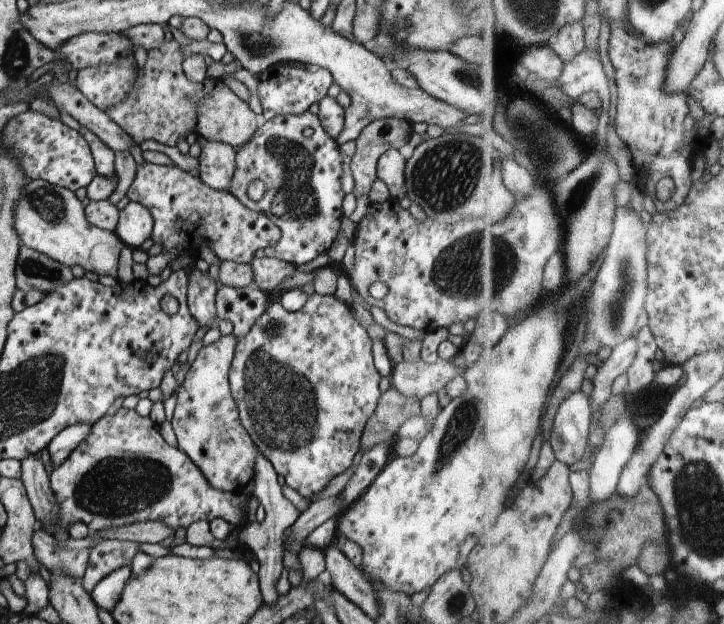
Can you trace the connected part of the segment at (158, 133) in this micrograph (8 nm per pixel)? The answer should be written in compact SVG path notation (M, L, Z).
M175 39L150 50L144 68L137 68L130 94L104 112L138 145L146 139L176 147L178 140L186 139L188 132L204 136L207 141L226 142L235 149L250 142L258 128L258 116L248 103L240 100L220 77L190 82L182 68L183 59L180 44Z

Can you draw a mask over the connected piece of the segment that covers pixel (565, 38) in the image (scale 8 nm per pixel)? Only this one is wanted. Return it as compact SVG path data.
M578 21L576 24L568 24L551 40L550 48L556 54L560 54L566 62L572 62L587 49L586 24Z

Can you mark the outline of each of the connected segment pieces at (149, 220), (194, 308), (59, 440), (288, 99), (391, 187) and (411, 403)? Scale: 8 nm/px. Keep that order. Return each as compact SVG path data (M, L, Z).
M130 201L120 210L114 230L121 242L133 249L145 248L152 234L153 218L142 203Z
M191 268L189 270L190 284L188 285L188 302L192 316L201 327L212 328L217 326L216 294L217 280L210 277L209 272Z
M74 424L65 428L47 446L52 467L62 466L62 463L72 454L72 451L88 438L91 424Z
M282 63L269 66L263 73L257 76L258 98L262 104L263 122L268 122L280 114L302 114L314 102L320 102L333 84L333 76L329 70L324 68L310 68L307 66L297 66L289 63Z
M388 150L378 159L377 176L386 184L391 198L406 196L404 168L405 161L397 150Z
M392 386L380 395L377 404L374 414L370 415L361 432L361 446L364 449L362 454L391 437L393 430L407 418L421 415L420 401L402 396L402 393Z

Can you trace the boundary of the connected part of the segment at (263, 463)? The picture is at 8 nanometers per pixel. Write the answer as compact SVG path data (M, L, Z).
M258 452L258 456L256 456L254 462L253 482L255 484L253 495L256 495L258 500L263 503L265 519L262 523L247 523L239 529L240 534L238 534L238 539L239 543L244 543L250 547L256 555L257 559L255 564L258 565L257 571L259 573L263 604L274 606L279 596L276 590L276 580L278 580L280 572L285 568L282 561L284 551L282 536L286 528L290 528L296 522L301 512L290 500L284 497L284 494L282 494L282 486L278 483L278 473L274 470L272 463L260 452Z

